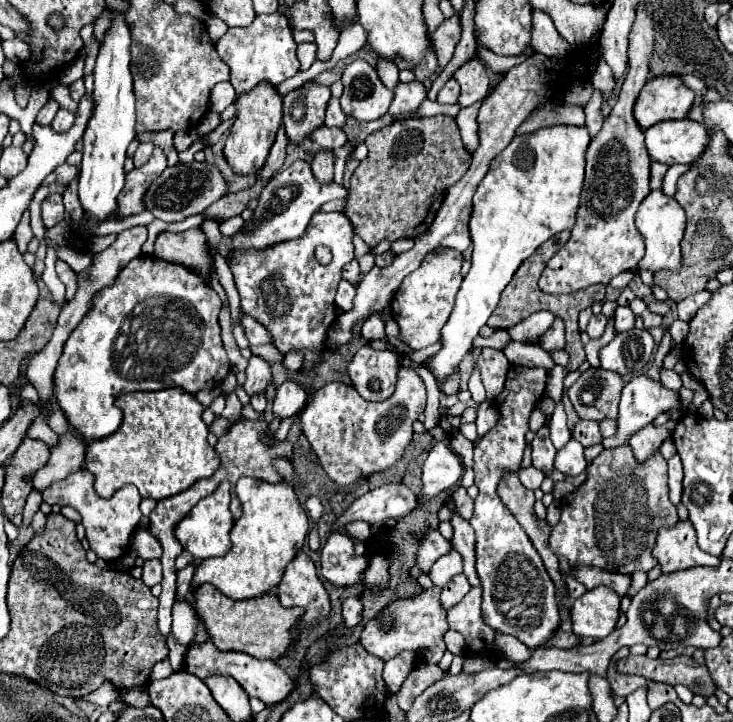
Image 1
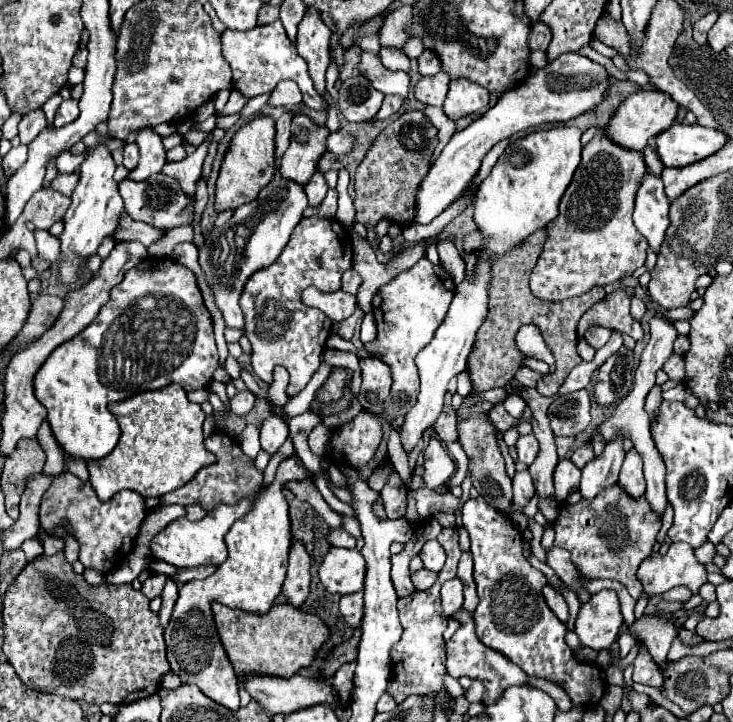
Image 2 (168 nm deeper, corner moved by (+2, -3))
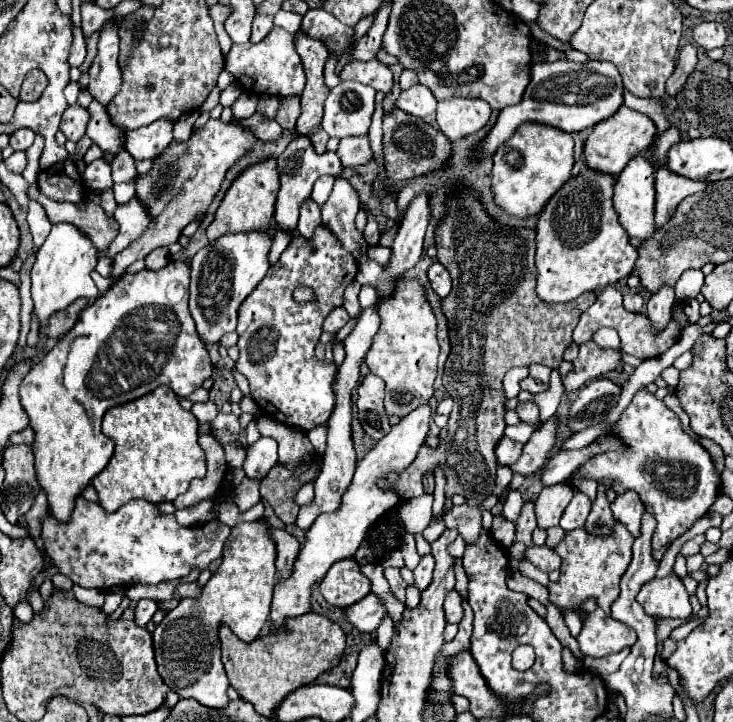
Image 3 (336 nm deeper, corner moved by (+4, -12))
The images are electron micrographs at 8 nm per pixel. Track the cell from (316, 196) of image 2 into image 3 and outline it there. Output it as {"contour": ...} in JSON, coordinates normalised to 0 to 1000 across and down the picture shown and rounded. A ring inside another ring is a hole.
{"contour":[[[426,277],[415,280],[412,288],[409,288],[409,305],[407,305],[407,324],[417,332],[426,330],[428,324],[428,316],[437,313],[439,305],[437,305],[437,285]]]}

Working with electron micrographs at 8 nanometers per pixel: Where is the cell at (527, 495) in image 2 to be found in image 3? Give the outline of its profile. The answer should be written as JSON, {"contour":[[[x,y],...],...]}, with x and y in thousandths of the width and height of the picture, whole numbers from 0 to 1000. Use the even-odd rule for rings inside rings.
{"contour":[[[698,679],[688,695],[688,704],[685,704],[685,717],[688,720],[696,720],[701,723],[707,715],[709,715],[709,706],[712,706],[712,684]]]}

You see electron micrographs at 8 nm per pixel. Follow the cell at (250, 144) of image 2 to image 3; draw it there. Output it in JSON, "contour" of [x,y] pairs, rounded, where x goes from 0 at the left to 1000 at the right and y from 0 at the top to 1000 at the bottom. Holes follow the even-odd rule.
{"contour":[[[368,219],[357,227],[349,227],[330,238],[308,266],[292,307],[284,313],[281,327],[286,335],[297,332],[306,324],[322,324],[322,321],[344,321],[344,319],[368,319],[371,316],[371,299],[374,299],[374,280],[379,269],[379,235],[377,222]]]}

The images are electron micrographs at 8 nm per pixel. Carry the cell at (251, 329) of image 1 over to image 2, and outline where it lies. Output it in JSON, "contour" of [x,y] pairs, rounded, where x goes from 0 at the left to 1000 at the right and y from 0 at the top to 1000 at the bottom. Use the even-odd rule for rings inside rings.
{"contour":[[[374,242],[374,248],[360,259],[344,281],[336,281],[322,289],[319,301],[297,314],[292,325],[281,334],[281,342],[273,345],[273,367],[281,378],[281,389],[295,409],[295,422],[300,425],[311,453],[333,456],[330,428],[325,422],[327,406],[336,386],[366,367],[371,367],[385,350],[387,339],[396,334],[404,312],[412,306],[412,295],[420,287],[420,273],[415,256]]]}

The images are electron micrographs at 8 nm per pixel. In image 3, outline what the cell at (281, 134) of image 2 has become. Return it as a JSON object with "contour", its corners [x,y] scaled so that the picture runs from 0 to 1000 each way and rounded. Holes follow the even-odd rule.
{"contour":[[[390,133],[382,139],[382,152],[377,158],[377,169],[382,169],[385,175],[390,169],[396,169],[393,175],[401,175],[398,169],[404,169],[409,161],[409,133]]]}

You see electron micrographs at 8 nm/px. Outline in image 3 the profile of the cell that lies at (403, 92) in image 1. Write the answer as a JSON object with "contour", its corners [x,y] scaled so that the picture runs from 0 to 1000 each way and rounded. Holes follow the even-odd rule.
{"contour":[[[516,83],[472,89],[464,100],[464,111],[486,111],[486,114],[508,119],[510,125],[521,125],[524,130],[532,127],[535,122],[535,100],[527,89]]]}

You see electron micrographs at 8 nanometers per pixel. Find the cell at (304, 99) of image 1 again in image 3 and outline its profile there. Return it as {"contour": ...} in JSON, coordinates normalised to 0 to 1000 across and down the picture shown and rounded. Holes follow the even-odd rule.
{"contour":[[[404,188],[393,205],[379,216],[379,241],[382,241],[382,266],[379,266],[379,277],[377,277],[377,296],[374,296],[374,310],[382,319],[390,321],[401,321],[404,310],[407,310],[407,294],[415,277],[423,274],[426,258],[428,252],[442,244],[464,244],[469,230],[464,224],[464,219],[458,216],[458,211],[442,211],[442,213],[431,213],[426,205],[426,197],[415,188]]]}

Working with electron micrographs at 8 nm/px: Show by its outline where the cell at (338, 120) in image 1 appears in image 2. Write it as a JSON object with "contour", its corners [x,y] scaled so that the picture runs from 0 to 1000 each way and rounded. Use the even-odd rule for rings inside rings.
{"contour":[[[377,26],[368,35],[349,35],[341,43],[317,43],[308,40],[303,46],[303,76],[317,93],[317,118],[322,126],[327,126],[336,137],[357,132],[357,129],[371,129],[379,112],[385,109],[398,109],[407,115],[415,140],[420,140],[420,148],[431,154],[447,154],[445,137],[428,123],[423,104],[417,101],[417,84],[404,76],[404,65],[393,57],[387,35],[382,26]]]}

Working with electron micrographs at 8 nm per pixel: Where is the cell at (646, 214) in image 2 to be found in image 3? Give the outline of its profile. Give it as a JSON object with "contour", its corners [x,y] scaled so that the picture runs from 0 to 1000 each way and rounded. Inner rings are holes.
{"contour":[[[879,213],[865,216],[854,227],[854,233],[846,238],[840,258],[838,258],[838,271],[835,271],[838,291],[843,296],[843,307],[857,321],[857,327],[881,332],[884,327],[892,324],[892,316],[889,316],[892,269],[895,266],[892,266],[892,233],[889,233],[889,227],[884,227],[884,219],[879,219]]]}

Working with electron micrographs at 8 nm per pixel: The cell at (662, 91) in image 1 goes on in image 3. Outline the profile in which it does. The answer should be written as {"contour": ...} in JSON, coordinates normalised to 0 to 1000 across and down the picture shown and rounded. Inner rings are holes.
{"contour":[[[849,147],[835,163],[810,175],[808,186],[802,188],[802,194],[797,199],[797,222],[799,222],[802,233],[808,233],[813,238],[843,244],[846,235],[851,235],[851,227],[857,227],[857,222],[862,216],[884,208],[884,202],[892,194],[892,186],[895,186],[895,177],[892,177],[889,166],[884,166],[884,161]]]}

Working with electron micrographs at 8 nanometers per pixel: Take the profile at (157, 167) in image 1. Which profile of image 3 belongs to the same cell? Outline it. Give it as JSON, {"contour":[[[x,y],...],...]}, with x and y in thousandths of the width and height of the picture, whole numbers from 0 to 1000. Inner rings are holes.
{"contour":[[[218,163],[202,175],[175,180],[169,191],[169,205],[180,213],[183,222],[207,222],[213,219],[229,197],[235,197],[237,169]]]}

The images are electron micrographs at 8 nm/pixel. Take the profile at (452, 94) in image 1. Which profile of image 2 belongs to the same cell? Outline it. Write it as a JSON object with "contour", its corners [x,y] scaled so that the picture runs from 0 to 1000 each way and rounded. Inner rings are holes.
{"contour":[[[600,98],[598,104],[576,107],[576,109],[568,115],[565,129],[568,129],[568,137],[576,140],[578,145],[603,148],[603,143],[606,143],[606,137],[608,137],[611,118],[614,118],[614,104],[606,101],[606,98]]]}

